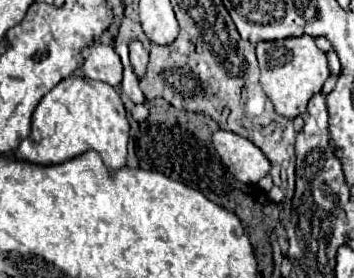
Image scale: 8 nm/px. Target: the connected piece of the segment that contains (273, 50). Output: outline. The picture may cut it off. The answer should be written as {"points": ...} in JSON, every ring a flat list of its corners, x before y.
{"points":[[310,36,260,42,256,46,256,56,260,64,260,84,266,96,272,100,274,110,288,120,306,112,308,100,322,90,322,84,330,76,326,54,318,50,318,46,314,44,314,38]]}

